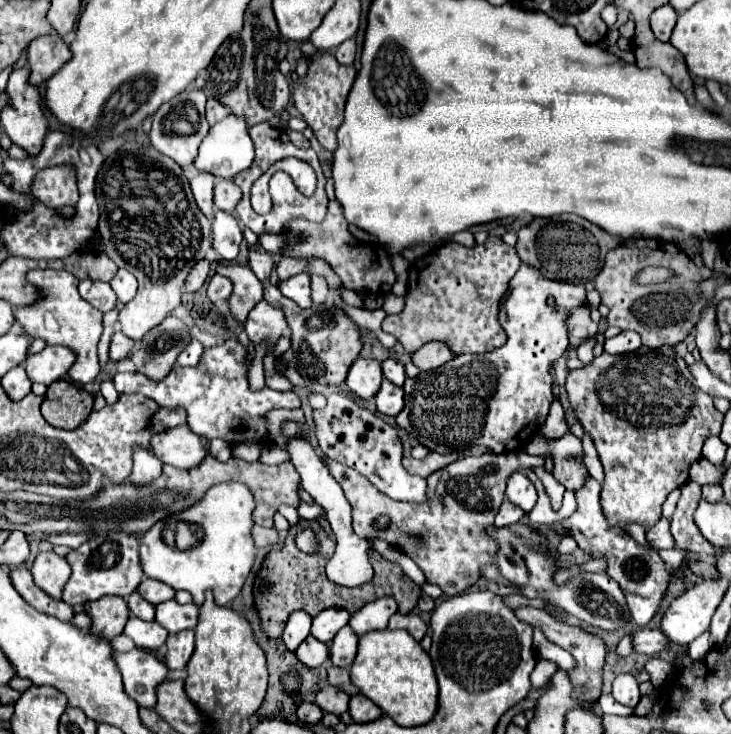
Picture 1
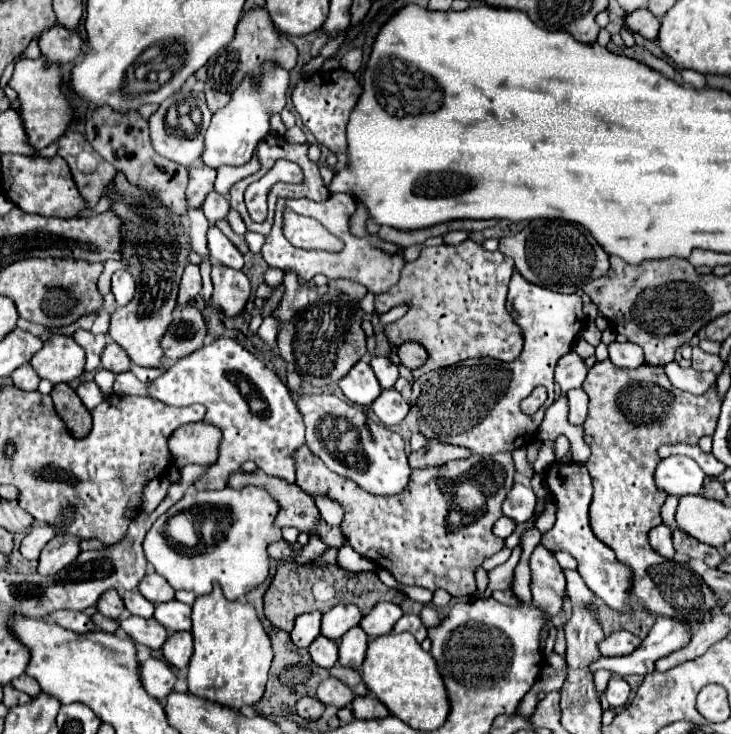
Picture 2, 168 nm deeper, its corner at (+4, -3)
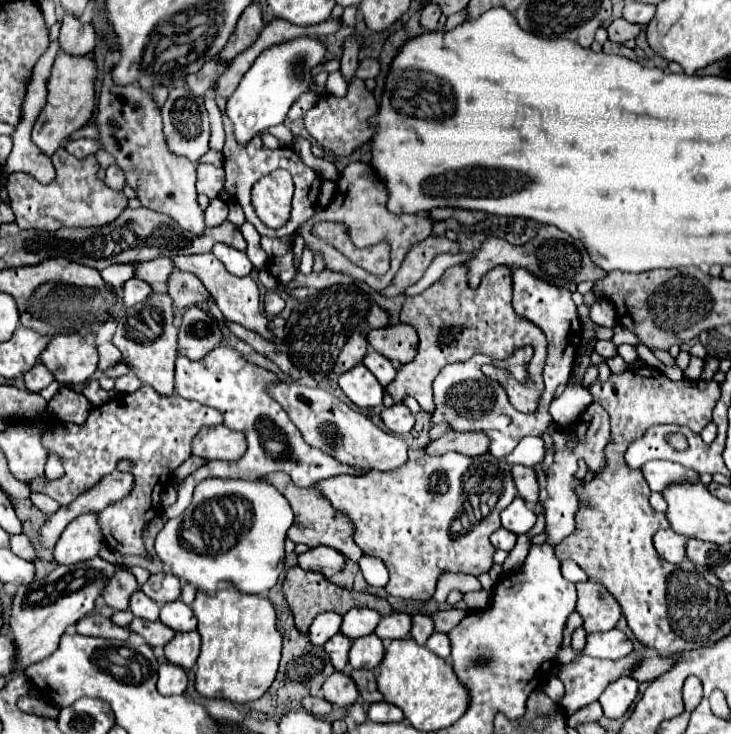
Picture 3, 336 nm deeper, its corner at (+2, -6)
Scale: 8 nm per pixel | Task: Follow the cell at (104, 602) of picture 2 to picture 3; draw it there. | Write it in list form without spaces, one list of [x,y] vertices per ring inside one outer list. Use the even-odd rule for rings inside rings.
[[[116,565],[116,567],[118,567],[118,571],[102,589],[102,597],[108,607],[112,607],[116,611],[124,611],[124,609],[128,609],[130,595],[134,591],[138,591],[138,581],[134,579],[134,575],[130,573],[130,569],[126,565]]]

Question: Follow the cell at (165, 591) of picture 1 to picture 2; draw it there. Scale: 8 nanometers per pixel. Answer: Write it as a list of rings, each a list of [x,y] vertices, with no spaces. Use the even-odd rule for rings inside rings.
[[[156,574],[144,576],[138,590],[144,594],[144,598],[148,598],[154,604],[164,602],[164,600],[156,600],[156,598],[174,598],[174,588],[162,576],[156,576]]]

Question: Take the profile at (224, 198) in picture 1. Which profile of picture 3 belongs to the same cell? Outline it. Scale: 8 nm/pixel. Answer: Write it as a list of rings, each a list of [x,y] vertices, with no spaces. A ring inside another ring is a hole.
[[[212,199],[208,209],[206,209],[206,227],[218,227],[226,221],[228,217],[228,207],[222,199]]]

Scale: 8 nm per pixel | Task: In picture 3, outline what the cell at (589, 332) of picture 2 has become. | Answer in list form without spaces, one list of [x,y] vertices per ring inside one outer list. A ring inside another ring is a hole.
[[[598,340],[594,350],[605,359],[618,354],[617,347],[610,340]]]

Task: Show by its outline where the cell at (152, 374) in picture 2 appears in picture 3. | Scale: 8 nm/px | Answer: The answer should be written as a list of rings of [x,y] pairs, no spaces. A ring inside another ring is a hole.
[[[130,372],[115,381],[114,392],[116,395],[126,395],[133,393],[141,387],[141,381]]]

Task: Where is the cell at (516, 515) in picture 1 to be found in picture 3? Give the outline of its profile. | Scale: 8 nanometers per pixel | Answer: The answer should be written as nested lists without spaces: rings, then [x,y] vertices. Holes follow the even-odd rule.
[[[498,529],[498,531],[494,531],[494,533],[492,533],[490,541],[492,541],[492,545],[494,545],[496,549],[512,551],[512,547],[516,545],[516,535],[514,535],[514,533],[510,533],[510,531],[506,531],[506,529]]]

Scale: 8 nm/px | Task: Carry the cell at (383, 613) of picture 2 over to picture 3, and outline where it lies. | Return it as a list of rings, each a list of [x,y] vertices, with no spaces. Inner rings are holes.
[[[392,613],[380,619],[378,627],[376,627],[376,635],[384,641],[392,641],[392,639],[402,639],[408,637],[412,627],[412,617],[408,613]]]

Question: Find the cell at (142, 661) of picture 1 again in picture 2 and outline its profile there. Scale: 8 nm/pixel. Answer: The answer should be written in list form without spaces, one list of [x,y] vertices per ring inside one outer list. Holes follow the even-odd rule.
[[[148,658],[146,662],[140,662],[140,680],[144,684],[144,690],[152,694],[156,700],[166,700],[166,696],[174,688],[174,672],[172,668],[158,658]]]

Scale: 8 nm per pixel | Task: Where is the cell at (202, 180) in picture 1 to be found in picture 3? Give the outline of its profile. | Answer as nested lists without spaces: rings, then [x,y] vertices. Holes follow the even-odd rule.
[[[198,165],[198,181],[196,181],[196,191],[208,195],[210,199],[218,197],[220,189],[224,187],[224,171],[222,167],[214,167],[214,165]]]

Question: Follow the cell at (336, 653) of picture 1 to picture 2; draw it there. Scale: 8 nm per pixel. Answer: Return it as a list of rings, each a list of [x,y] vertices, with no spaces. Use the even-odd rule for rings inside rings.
[[[358,626],[350,628],[350,632],[344,634],[342,640],[338,642],[338,662],[346,668],[360,670],[364,662],[366,646],[368,646],[368,636],[364,634],[364,630]]]

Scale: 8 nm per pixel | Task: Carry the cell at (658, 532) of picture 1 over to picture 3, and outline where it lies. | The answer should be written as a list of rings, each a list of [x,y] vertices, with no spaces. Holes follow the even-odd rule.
[[[662,529],[654,535],[654,547],[658,555],[670,563],[682,563],[686,557],[686,537],[680,537],[672,529]]]

